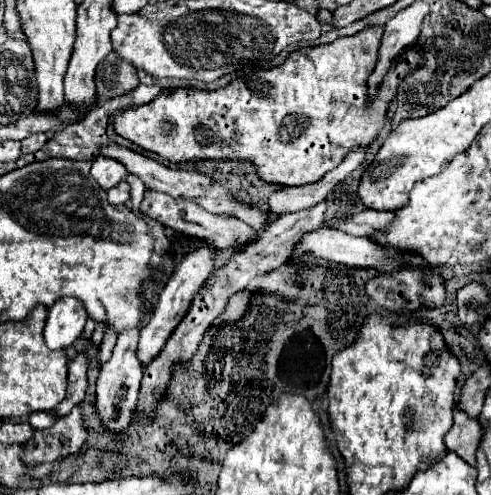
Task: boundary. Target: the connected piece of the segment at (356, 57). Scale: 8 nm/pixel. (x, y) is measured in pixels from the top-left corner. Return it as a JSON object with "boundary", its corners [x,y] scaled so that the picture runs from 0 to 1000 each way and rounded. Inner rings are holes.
{"boundary":[[[749,53],[721,73],[688,77],[672,89],[607,97],[578,121],[574,133],[489,154],[464,174],[436,186],[395,178],[358,178],[346,186],[330,186],[322,198],[314,198],[314,206],[257,218],[240,234],[232,234],[232,259],[248,279],[281,291],[293,303],[318,307],[346,327],[420,319],[509,323],[525,339],[525,352],[546,368],[566,368],[578,376],[648,368],[664,347],[680,343],[705,311],[729,299],[749,299],[770,279],[786,251],[790,214],[811,190],[815,162],[859,133],[855,101],[847,93],[835,93],[811,113],[811,125],[802,121],[802,133],[790,141],[778,178],[770,178],[770,190],[762,198],[749,198],[745,166],[770,125],[778,61],[782,53]],[[525,166],[534,166],[534,178],[521,178]]]}

